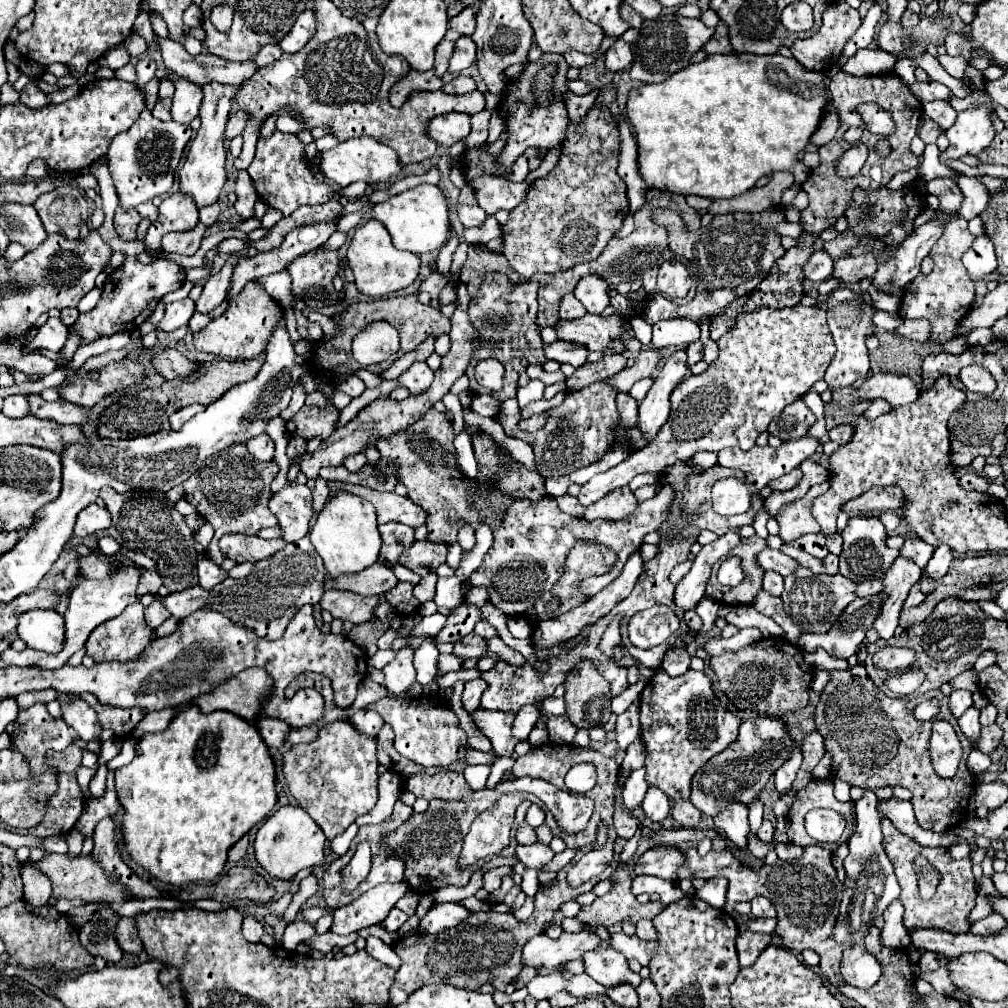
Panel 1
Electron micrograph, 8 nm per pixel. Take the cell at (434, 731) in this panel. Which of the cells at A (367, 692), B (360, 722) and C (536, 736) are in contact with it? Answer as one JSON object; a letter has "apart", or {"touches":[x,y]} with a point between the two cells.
{"A":{"touches":[379,699]},"B":{"touches":[377,713]},"C":"apart"}

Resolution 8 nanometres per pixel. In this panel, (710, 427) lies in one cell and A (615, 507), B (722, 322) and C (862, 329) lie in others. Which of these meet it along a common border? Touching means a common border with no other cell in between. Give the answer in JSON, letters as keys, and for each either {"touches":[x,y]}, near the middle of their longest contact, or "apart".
{"A":{"touches":[605,495]},"B":{"touches":[731,326]},"C":{"touches":[832,338]}}

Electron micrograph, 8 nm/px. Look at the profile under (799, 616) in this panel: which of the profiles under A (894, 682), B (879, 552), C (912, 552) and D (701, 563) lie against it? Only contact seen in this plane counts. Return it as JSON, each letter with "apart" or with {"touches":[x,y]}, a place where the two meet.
{"A":"apart","B":{"touches":[849,577]},"C":"apart","D":"apart"}

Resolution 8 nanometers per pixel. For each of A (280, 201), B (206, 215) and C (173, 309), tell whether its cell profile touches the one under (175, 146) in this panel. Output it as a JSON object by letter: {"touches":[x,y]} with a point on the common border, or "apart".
{"A":"apart","B":"apart","C":"apart"}

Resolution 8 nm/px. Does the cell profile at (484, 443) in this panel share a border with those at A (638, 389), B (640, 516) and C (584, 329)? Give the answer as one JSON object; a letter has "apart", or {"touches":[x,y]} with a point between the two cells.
{"A":"apart","B":{"touches":[529,499]},"C":"apart"}

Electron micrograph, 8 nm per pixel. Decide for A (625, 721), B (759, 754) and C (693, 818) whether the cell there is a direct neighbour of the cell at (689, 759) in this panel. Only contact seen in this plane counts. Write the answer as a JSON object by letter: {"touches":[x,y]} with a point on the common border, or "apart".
{"A":{"touches":[639,719]},"B":{"touches":[711,758]},"C":{"touches":[682,799]}}

